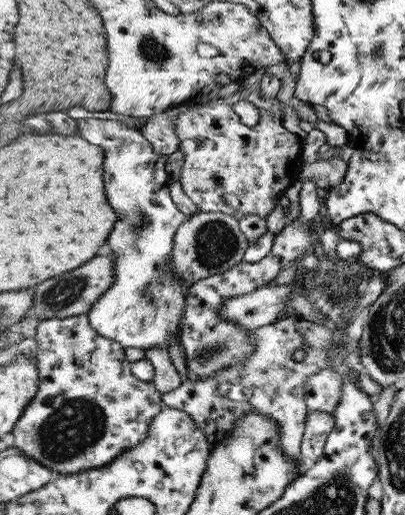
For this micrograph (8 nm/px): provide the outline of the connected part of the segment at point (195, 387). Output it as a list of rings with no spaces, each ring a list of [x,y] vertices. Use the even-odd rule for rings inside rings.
[[[302,315],[276,319],[270,325],[251,331],[251,342],[255,345],[255,351],[249,355],[247,361],[227,365],[219,369],[218,374],[212,378],[198,378],[196,381],[186,378],[178,389],[163,394],[164,405],[191,415],[212,445],[220,445],[230,437],[237,419],[245,413],[271,417],[280,428],[279,449],[285,457],[302,465],[305,471],[307,464],[301,456],[301,439],[310,412],[304,399],[305,386],[308,376],[314,376],[329,367],[327,351],[335,343],[335,333],[337,331],[333,326],[321,326]],[[296,348],[307,351],[304,361],[293,358]]]

